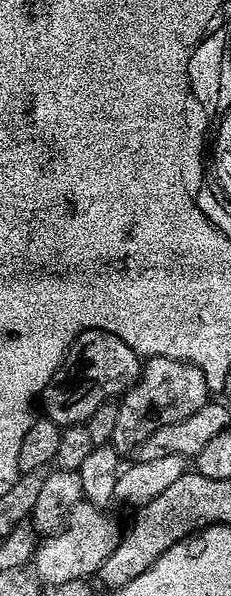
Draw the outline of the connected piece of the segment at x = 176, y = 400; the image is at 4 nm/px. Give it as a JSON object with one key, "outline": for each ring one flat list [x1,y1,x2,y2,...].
{"outline":[[149,358,142,363,139,379,117,402,117,425,110,445,120,452,134,451,157,428,193,416,197,408,209,401,205,376,199,368,176,358]]}

